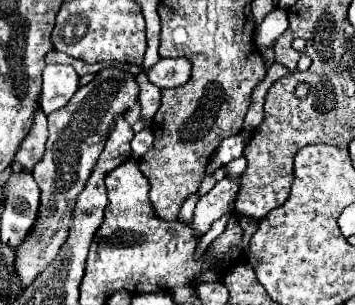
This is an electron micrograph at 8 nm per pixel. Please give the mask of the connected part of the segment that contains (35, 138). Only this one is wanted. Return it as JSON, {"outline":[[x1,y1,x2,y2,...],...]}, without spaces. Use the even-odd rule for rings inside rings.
{"outline":[[38,109,36,115,34,115,34,123,32,123,28,135,24,137,24,141,20,143,18,153,16,153,16,161,20,161,26,171,32,171,32,167,42,159,46,135,48,135,46,115,42,113,42,109]]}

